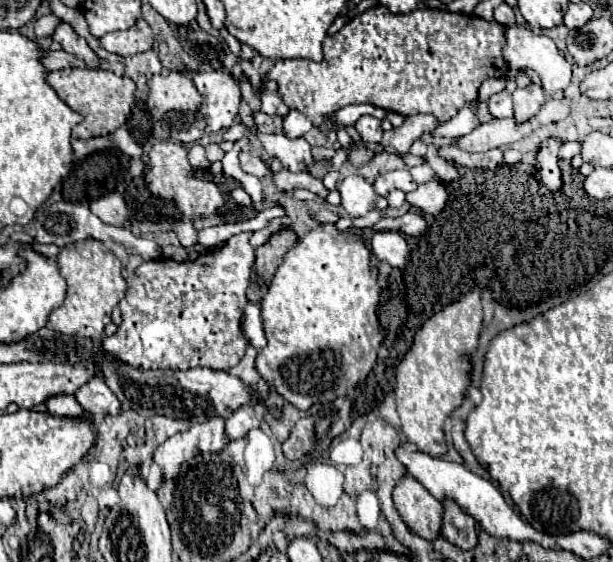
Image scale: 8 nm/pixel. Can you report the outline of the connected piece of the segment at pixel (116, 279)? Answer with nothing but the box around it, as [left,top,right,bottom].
[49,239,125,339]

